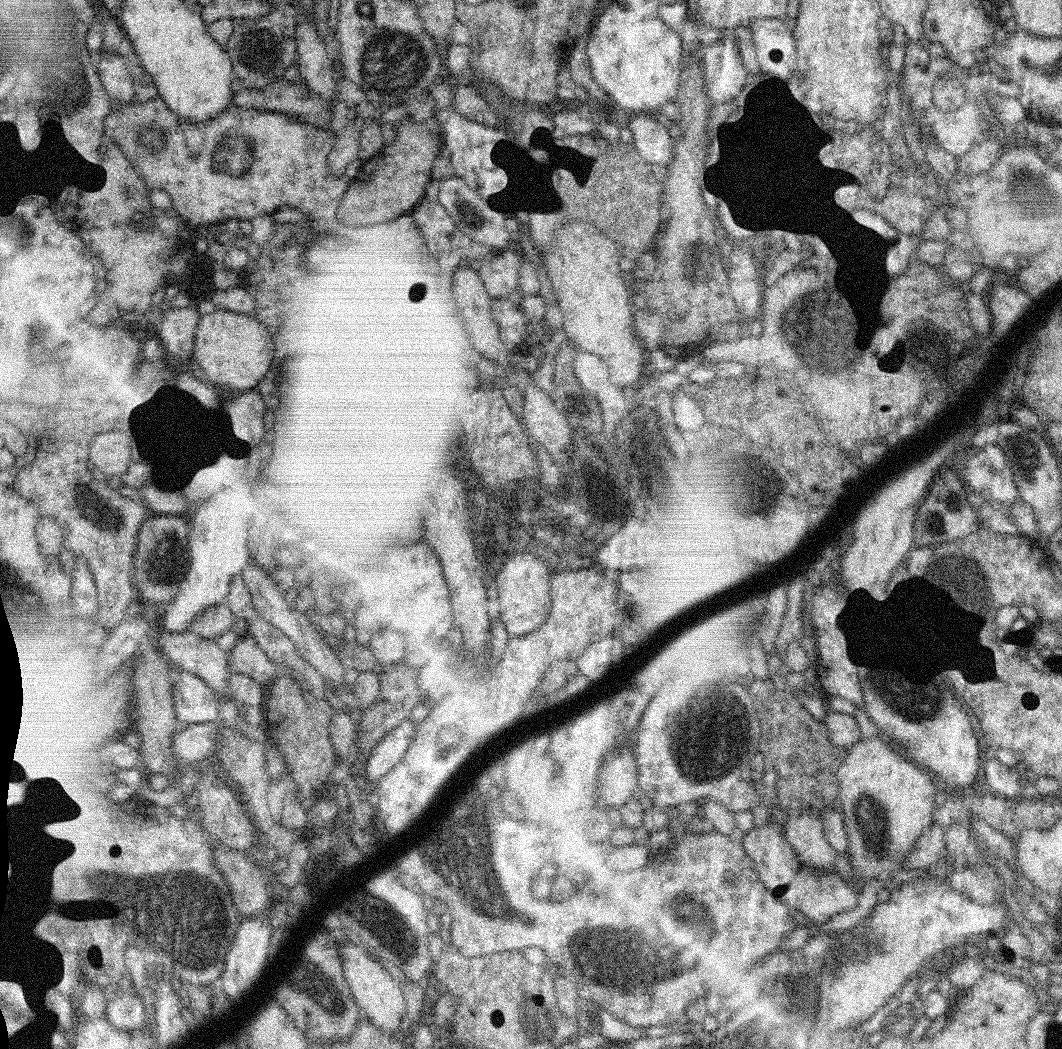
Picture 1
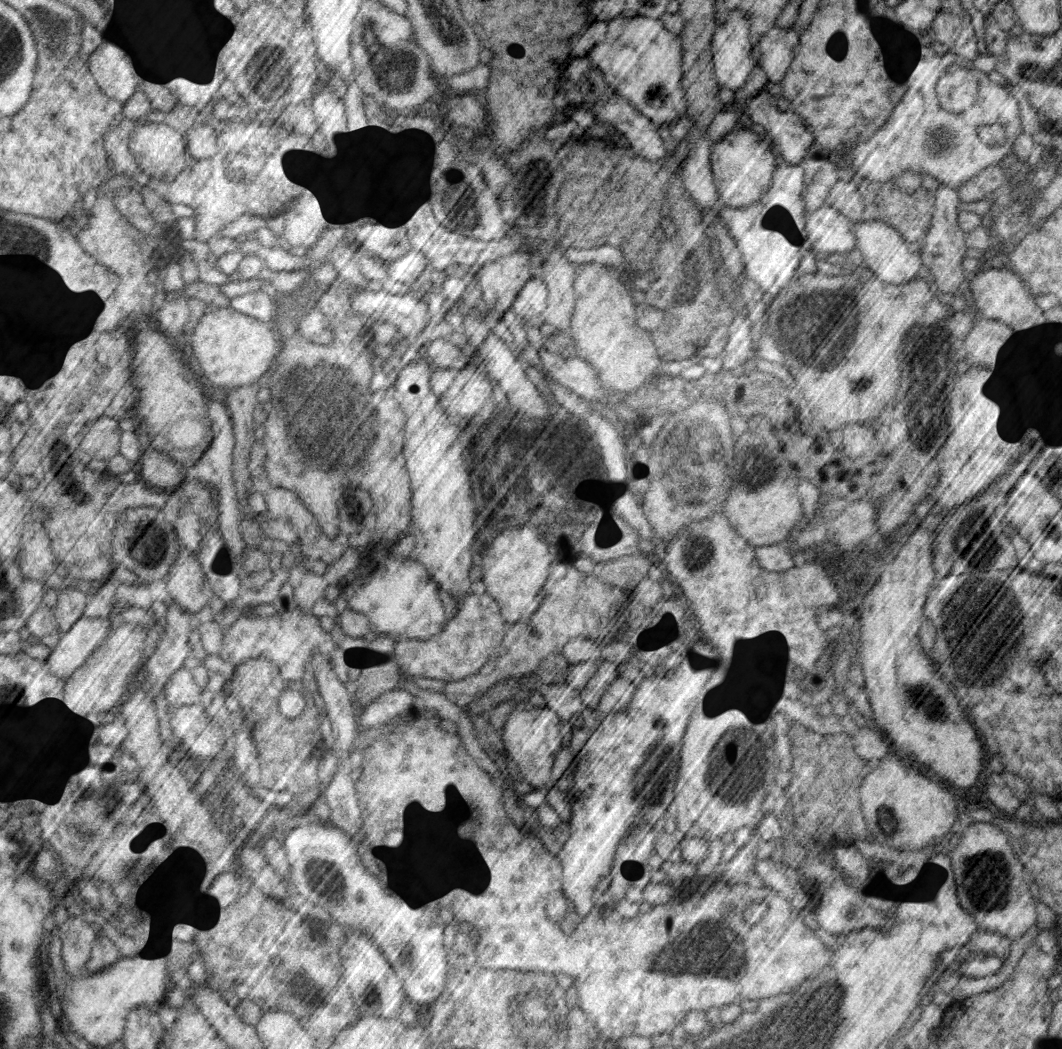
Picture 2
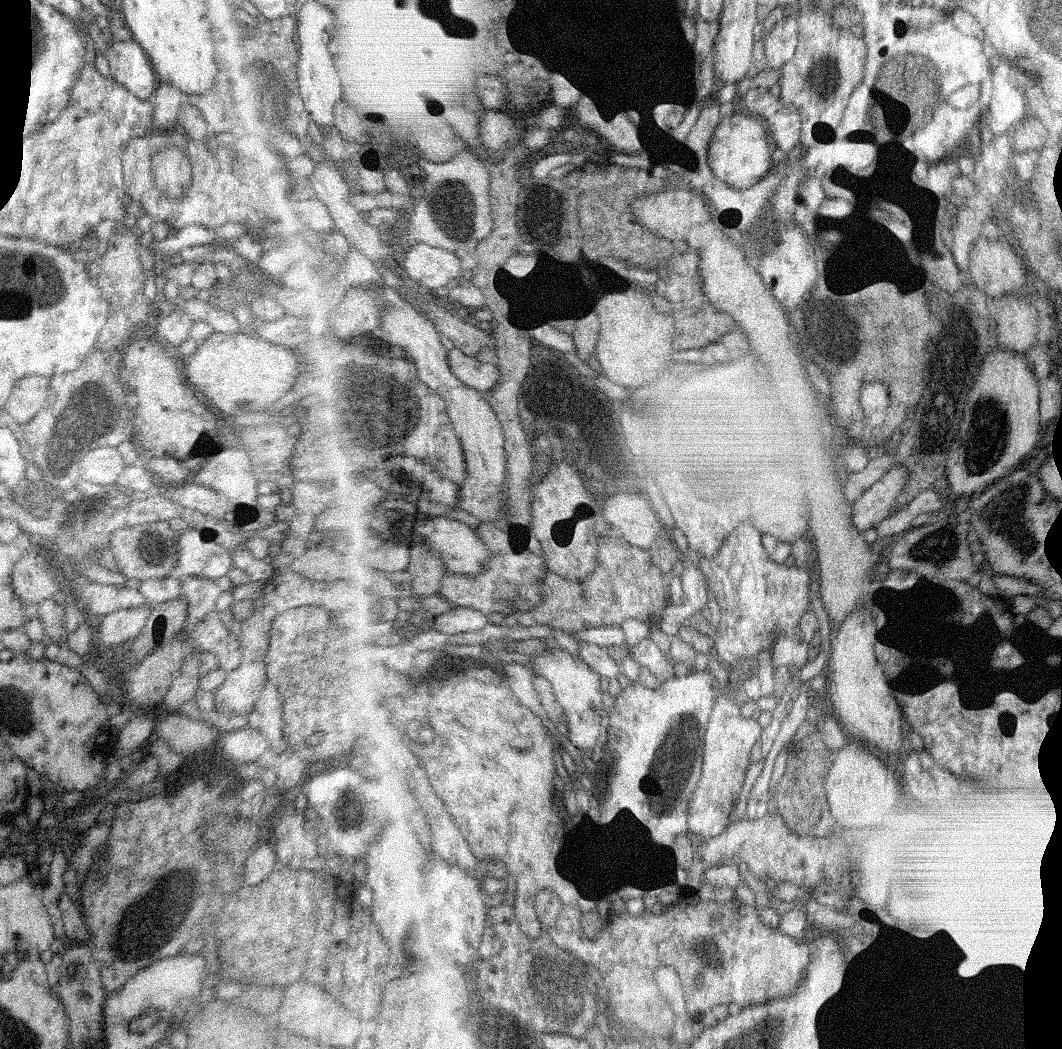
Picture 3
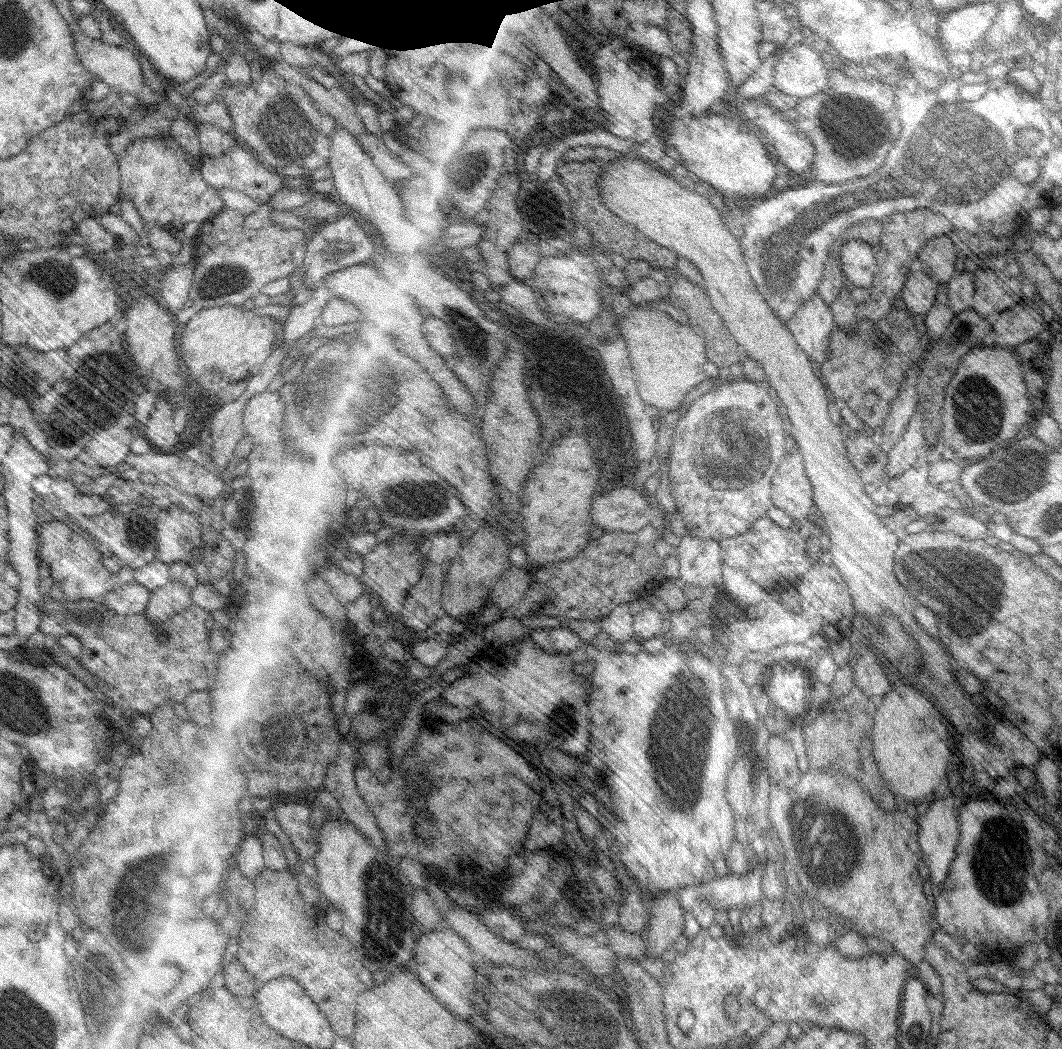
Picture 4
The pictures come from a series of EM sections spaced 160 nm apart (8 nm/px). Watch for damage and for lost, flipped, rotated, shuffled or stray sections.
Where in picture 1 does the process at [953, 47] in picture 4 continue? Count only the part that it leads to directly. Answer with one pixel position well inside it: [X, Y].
[904, 5]

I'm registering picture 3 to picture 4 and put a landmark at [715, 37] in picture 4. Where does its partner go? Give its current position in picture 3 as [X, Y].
[725, 29]

